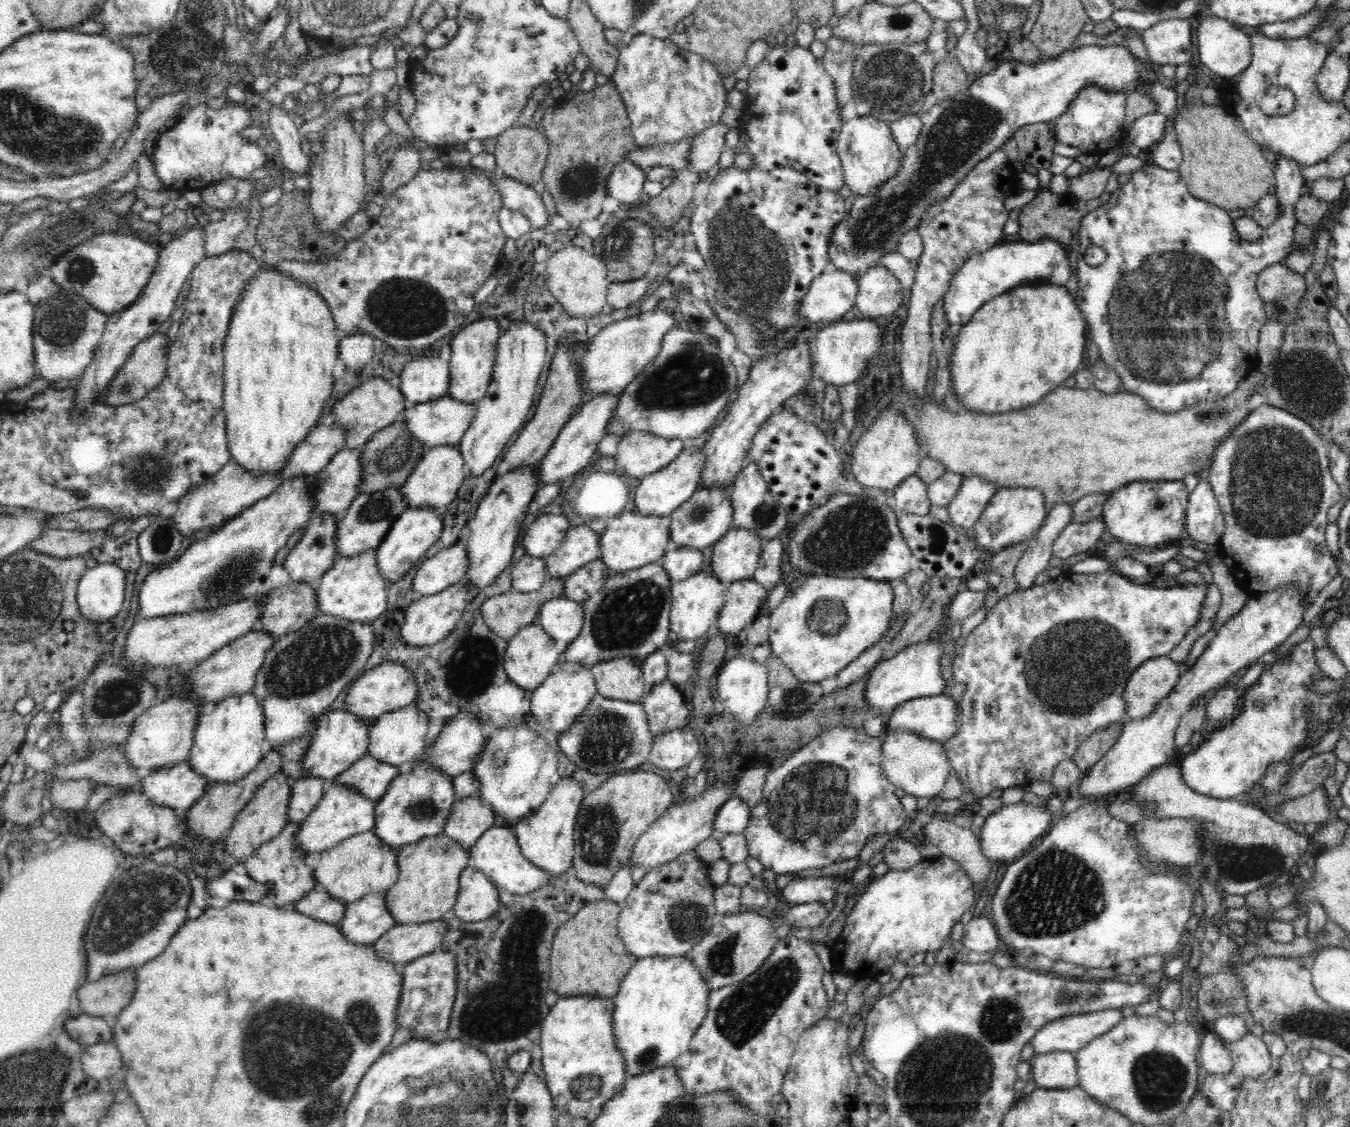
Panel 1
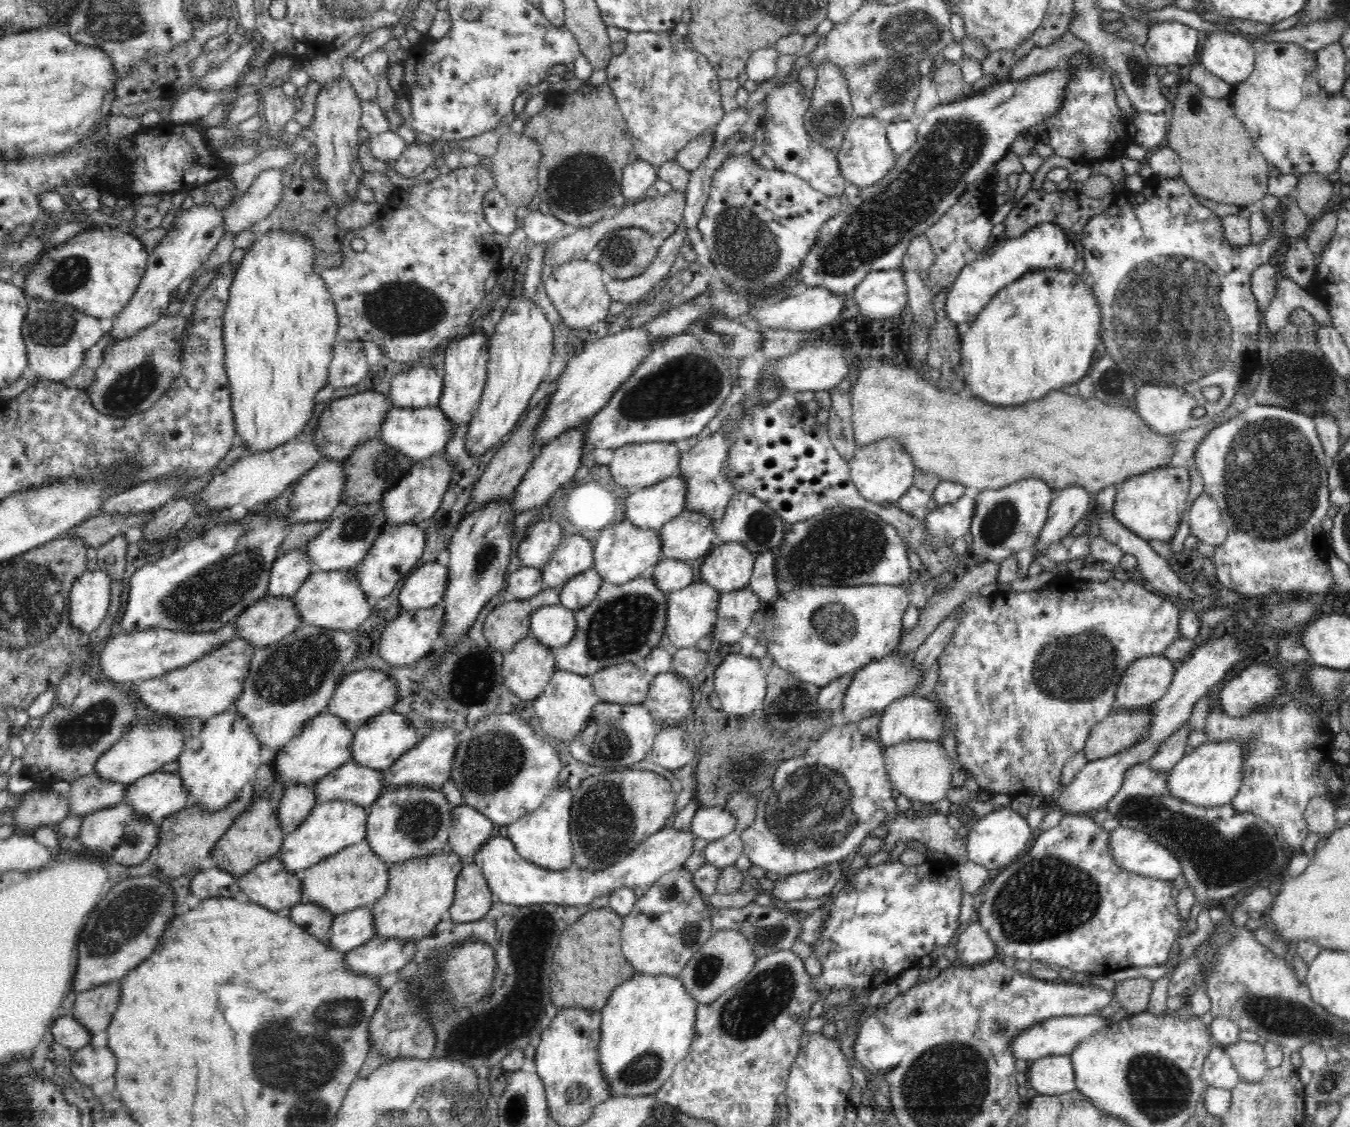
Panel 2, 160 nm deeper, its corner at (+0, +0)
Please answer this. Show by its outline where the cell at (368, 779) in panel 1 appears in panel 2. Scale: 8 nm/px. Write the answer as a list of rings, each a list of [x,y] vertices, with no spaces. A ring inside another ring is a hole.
[[[352,760],[314,783],[317,804],[348,800],[370,808],[383,792],[383,771],[360,766]]]

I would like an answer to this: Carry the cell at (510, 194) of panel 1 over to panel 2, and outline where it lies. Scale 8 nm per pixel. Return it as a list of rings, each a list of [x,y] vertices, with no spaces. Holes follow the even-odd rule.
[[[534,206],[526,207],[523,229],[528,238],[536,244],[550,242],[558,238],[558,234],[564,230],[566,223],[552,214],[543,214]]]

